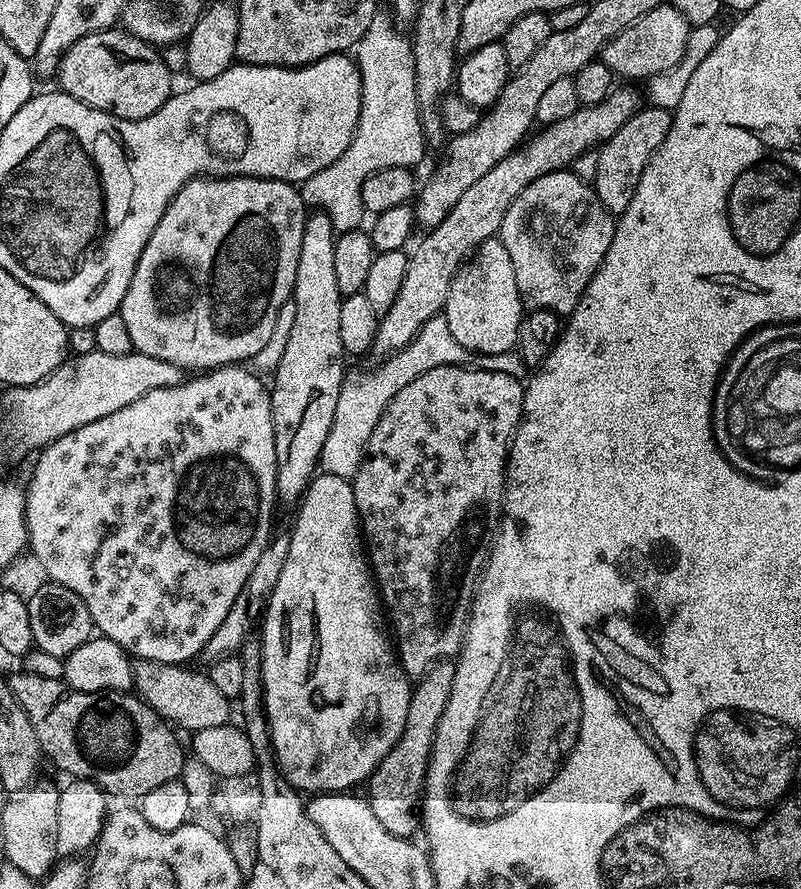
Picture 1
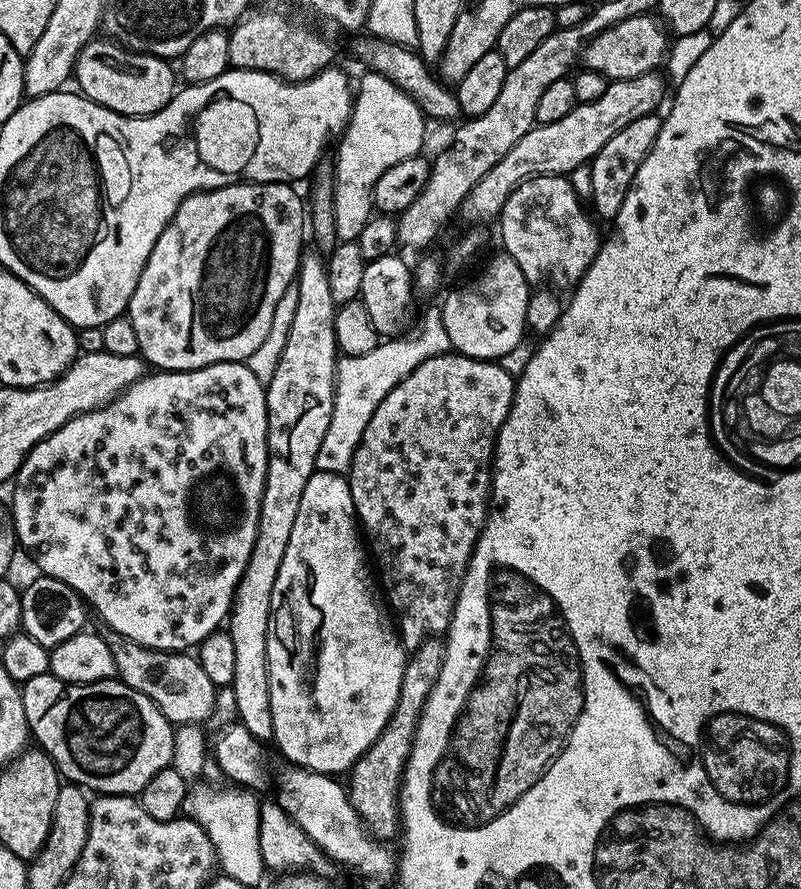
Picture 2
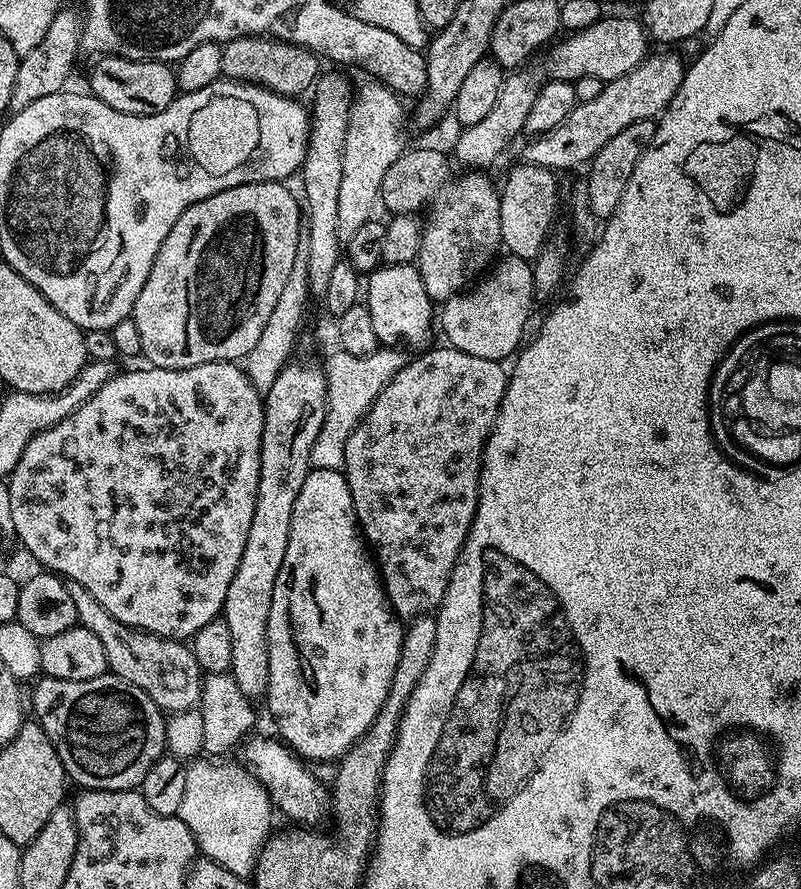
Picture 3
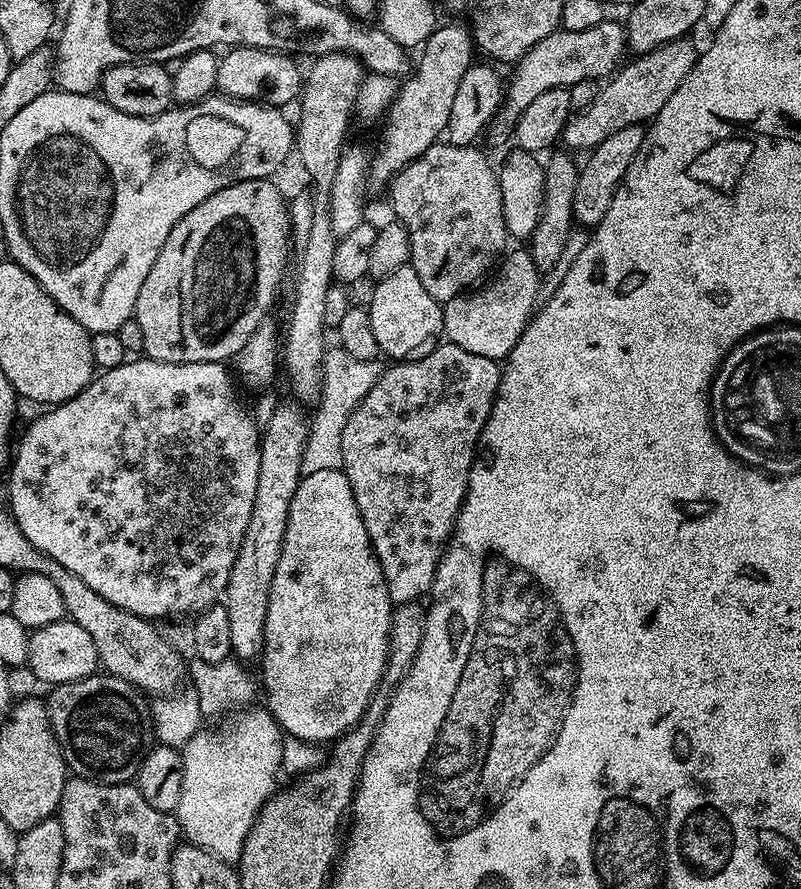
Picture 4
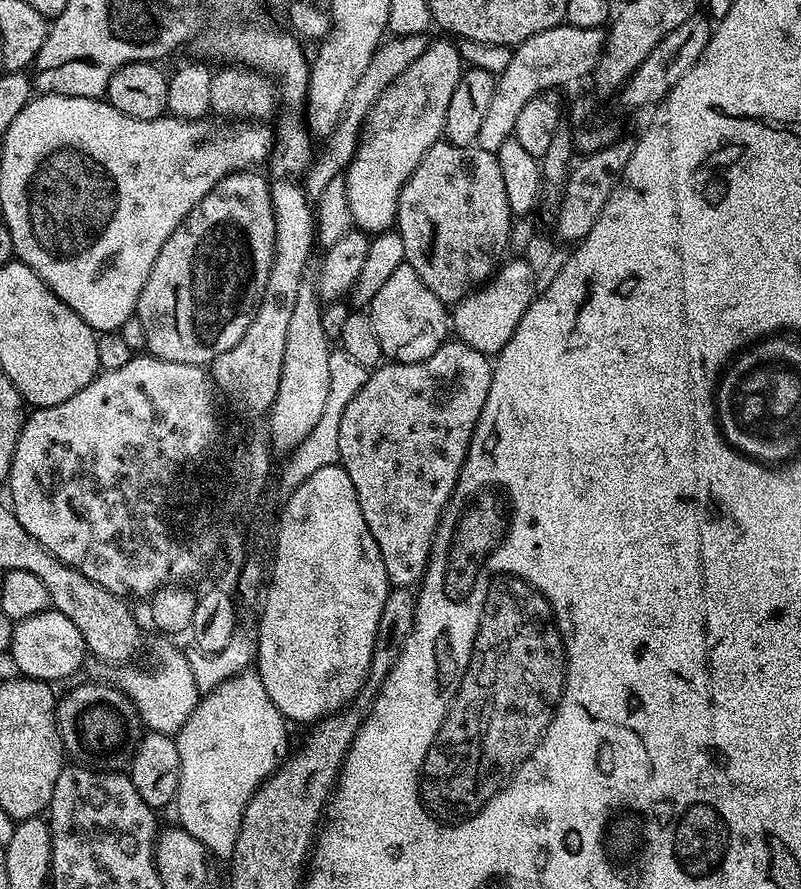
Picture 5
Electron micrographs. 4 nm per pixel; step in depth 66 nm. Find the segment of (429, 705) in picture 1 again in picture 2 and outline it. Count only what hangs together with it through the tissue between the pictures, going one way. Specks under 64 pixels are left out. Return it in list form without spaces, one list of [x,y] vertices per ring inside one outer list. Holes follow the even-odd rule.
[[[436,638],[426,641],[409,655],[398,706],[390,722],[376,739],[374,746],[350,769],[350,775],[347,777],[348,797],[354,810],[362,818],[369,832],[381,842],[392,842],[392,839],[395,841],[400,832],[400,786],[404,783],[404,767],[416,737],[416,727],[424,703],[432,687],[438,682],[443,662],[444,646]]]

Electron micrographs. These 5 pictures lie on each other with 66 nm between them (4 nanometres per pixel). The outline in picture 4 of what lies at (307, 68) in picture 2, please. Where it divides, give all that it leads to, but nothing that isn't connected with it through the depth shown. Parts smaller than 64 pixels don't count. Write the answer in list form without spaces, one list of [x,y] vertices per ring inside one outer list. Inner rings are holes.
[[[232,46],[218,59],[216,87],[223,95],[249,102],[267,101],[272,106],[285,106],[297,99],[302,91],[302,68],[291,55],[266,48]]]

